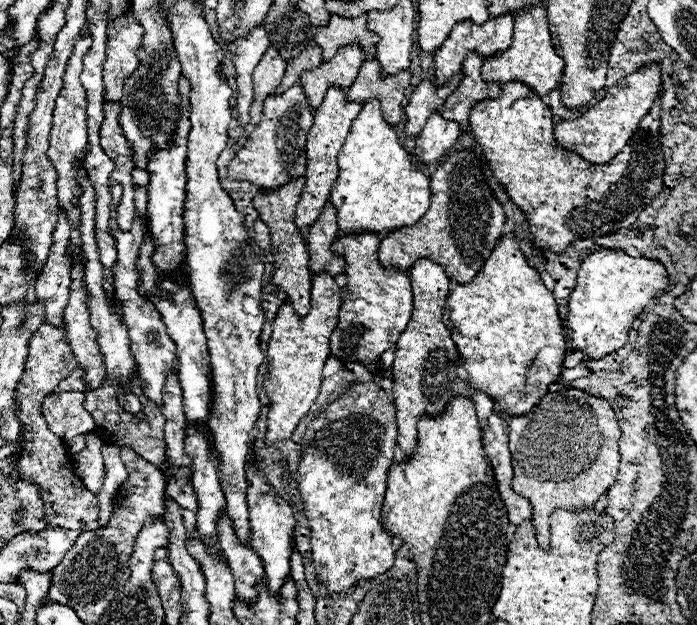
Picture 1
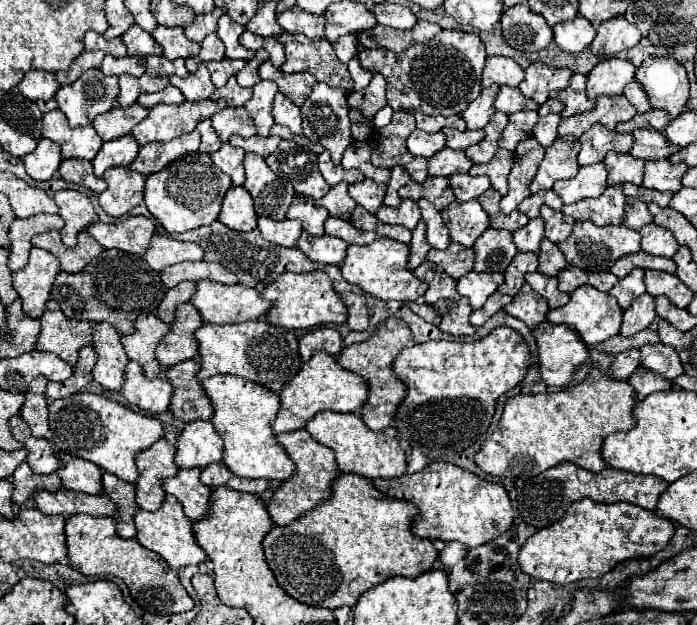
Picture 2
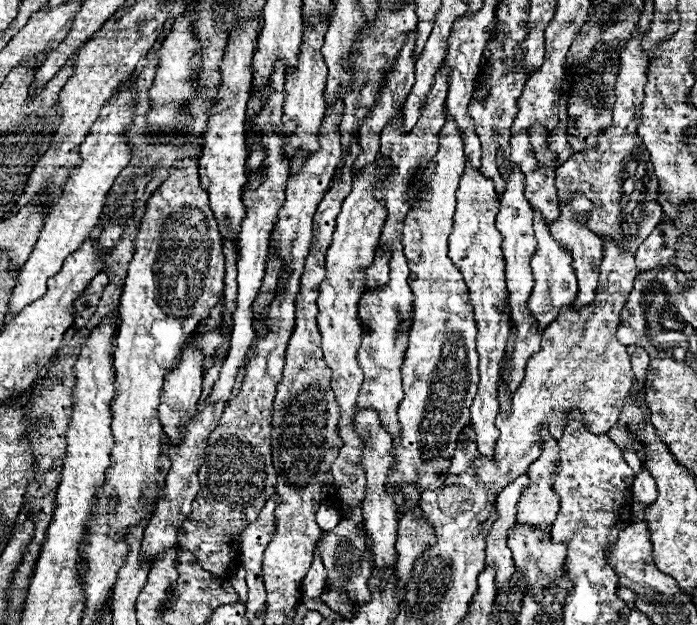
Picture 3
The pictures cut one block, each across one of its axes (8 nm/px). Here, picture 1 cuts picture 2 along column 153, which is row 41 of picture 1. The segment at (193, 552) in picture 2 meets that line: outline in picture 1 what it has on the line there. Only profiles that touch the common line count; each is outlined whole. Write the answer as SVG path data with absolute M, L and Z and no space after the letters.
M540 4L540 6L532 6L530 10L518 12L518 16L514 18L514 38L510 48L498 56L492 56L492 60L484 62L482 78L484 82L492 82L500 86L504 82L516 80L526 84L540 98L544 98L560 84L562 70L564 70L564 60L554 52L548 22L546 22L546 6Z

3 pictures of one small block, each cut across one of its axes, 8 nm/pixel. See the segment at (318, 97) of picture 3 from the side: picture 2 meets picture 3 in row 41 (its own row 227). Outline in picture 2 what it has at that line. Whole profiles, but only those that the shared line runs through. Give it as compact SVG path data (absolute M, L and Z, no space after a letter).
M298 194L298 196L294 196L286 216L300 220L302 228L306 232L310 232L312 236L322 236L324 234L324 220L328 218L328 212L326 212L326 208L316 206L314 198Z

